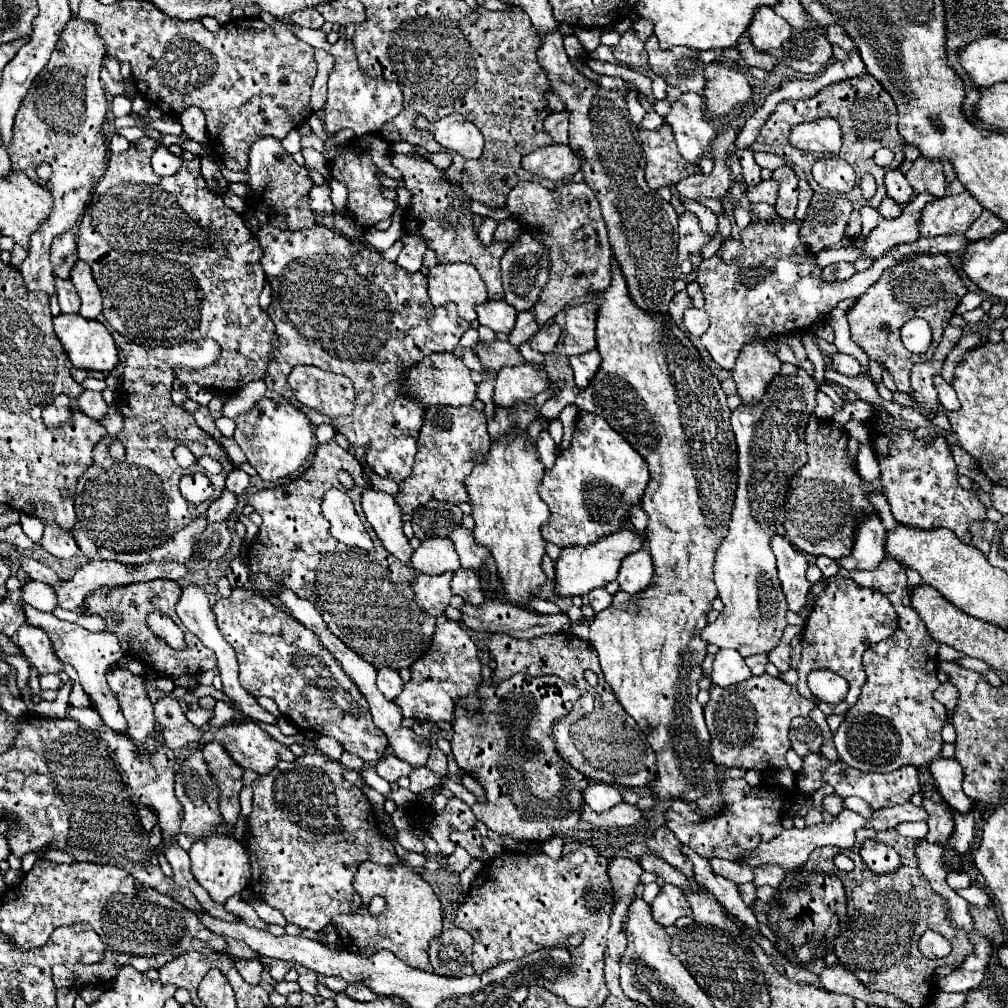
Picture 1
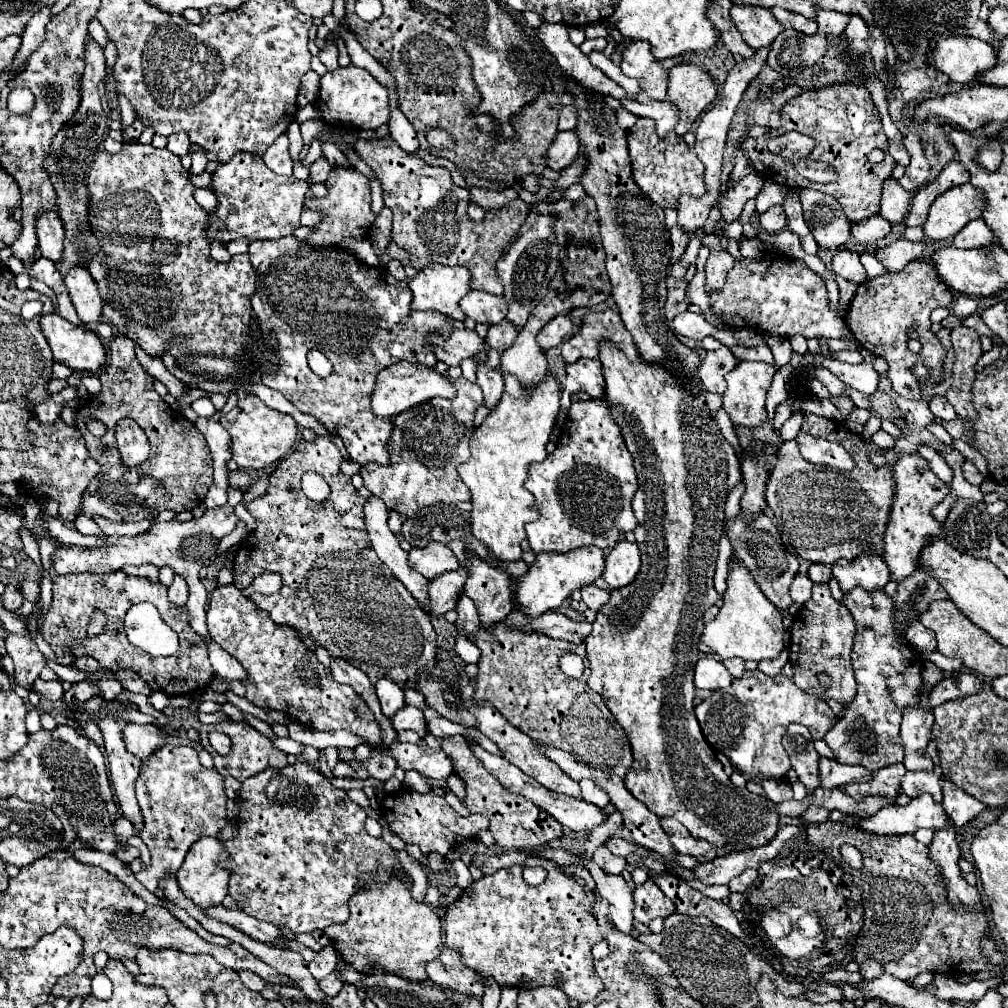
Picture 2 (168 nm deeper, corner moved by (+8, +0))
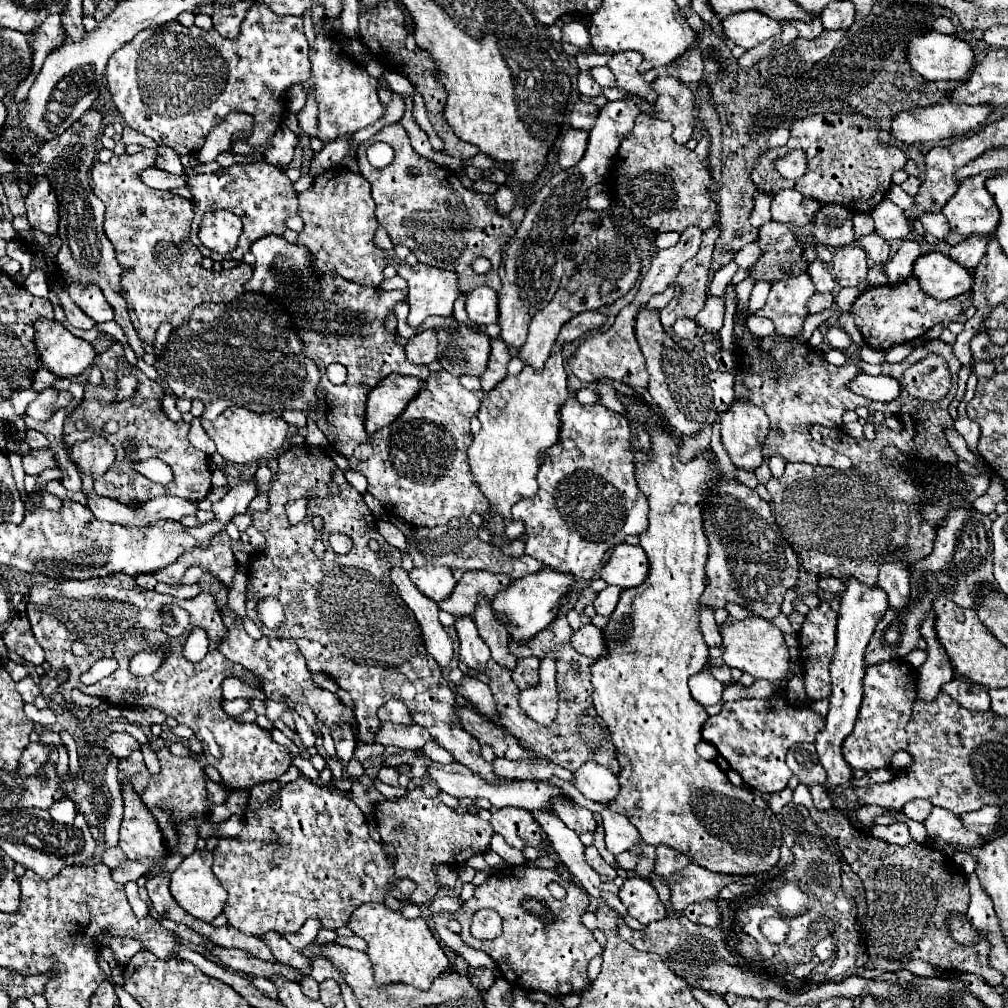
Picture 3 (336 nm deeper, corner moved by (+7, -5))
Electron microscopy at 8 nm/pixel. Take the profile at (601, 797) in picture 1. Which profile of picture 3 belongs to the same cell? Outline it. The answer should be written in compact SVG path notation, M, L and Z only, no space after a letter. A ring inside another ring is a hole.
M585 762L575 774L573 784L589 798L601 804L609 804L615 800L619 792L619 780L607 768L599 766L597 762Z

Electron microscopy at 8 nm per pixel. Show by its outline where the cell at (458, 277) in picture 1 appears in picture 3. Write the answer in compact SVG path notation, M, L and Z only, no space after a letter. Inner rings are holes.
M401 264L397 268L397 274L401 278L407 280L409 288L407 288L407 302L409 302L409 316L407 316L407 324L411 328L421 326L421 322L427 316L453 316L453 302L461 296L459 284L457 284L457 274L449 272L449 270L441 270L441 268L431 268L425 264L415 264L415 266L407 266Z

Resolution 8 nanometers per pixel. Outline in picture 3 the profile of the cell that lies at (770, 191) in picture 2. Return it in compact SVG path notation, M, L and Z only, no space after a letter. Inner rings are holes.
M781 190L771 200L771 216L777 222L805 226L813 220L815 212L819 210L819 202L813 198L805 198L797 190Z

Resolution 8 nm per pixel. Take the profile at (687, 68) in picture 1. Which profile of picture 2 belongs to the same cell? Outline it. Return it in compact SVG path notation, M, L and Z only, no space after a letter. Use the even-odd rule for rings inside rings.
M632 41L626 45L620 69L626 77L636 79L640 89L646 91L652 99L666 99L668 71L656 59L652 59L650 45L646 41Z

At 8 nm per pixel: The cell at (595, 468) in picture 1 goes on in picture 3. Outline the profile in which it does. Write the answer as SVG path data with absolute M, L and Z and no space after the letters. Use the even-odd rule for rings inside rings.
M567 400L561 408L561 442L563 452L547 458L537 474L539 490L533 498L521 500L513 506L513 518L525 522L525 554L557 572L571 572L587 580L597 576L607 554L613 552L627 536L643 534L647 530L647 500L635 482L635 458L631 452L629 418L601 404L583 406L577 400Z

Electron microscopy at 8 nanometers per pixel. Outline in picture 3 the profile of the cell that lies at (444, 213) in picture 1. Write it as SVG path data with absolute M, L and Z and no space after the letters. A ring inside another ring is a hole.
M399 124L385 126L373 138L361 142L357 146L357 164L361 174L371 182L371 194L377 204L377 220L389 232L393 244L407 246L421 264L457 272L463 294L469 294L479 286L489 286L495 292L501 290L497 266L505 244L513 238L517 228L509 220L509 214L501 214L497 210L491 194L479 194L463 188L453 170L417 154L409 144L407 132ZM375 142L385 142L395 150L393 162L381 170L371 166L367 160L367 148ZM411 168L417 168L419 174L411 174ZM477 256L491 260L493 268L487 274L473 272L471 262Z

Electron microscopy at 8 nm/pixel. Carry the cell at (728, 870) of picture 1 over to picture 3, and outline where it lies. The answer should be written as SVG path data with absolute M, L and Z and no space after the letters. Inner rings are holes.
M625 850L625 852L621 852L621 854L617 856L617 862L621 864L621 868L625 868L627 872L631 872L631 870L635 870L635 866L641 862L641 856L639 856L639 854L633 854L631 850Z

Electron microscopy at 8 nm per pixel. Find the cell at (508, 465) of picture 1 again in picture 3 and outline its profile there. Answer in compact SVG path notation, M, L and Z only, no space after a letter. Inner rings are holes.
M559 352L549 356L541 372L533 372L531 366L525 366L519 376L507 376L501 384L483 394L481 410L477 414L481 420L481 432L473 438L467 452L473 482L489 500L485 526L497 516L501 516L505 524L501 534L491 534L493 546L505 546L525 534L525 524L513 520L511 506L537 492L535 476L543 464L543 452L559 438L557 412L567 398L567 374Z

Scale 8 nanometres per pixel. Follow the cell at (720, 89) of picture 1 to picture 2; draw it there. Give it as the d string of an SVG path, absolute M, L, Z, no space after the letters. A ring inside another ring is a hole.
M674 65L668 73L668 101L680 111L676 133L684 135L692 129L698 115L716 99L716 83L712 77L694 65Z

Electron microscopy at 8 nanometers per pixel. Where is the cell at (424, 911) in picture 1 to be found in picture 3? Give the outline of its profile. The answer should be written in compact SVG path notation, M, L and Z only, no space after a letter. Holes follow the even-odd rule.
M365 904L351 914L349 928L367 940L367 954L371 958L377 984L405 982L419 990L429 990L433 980L449 968L449 960L429 930L427 922L419 916L415 920L403 918L399 910L391 910L385 904Z

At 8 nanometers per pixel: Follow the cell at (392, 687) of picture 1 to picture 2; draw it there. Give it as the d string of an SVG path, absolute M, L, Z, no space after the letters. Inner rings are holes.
M378 681L376 683L376 695L382 707L382 713L392 719L398 709L402 709L404 703L404 691L398 685L392 685L392 681Z

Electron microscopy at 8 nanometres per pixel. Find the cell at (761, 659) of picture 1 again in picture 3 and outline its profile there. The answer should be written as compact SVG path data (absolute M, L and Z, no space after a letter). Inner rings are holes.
M721 664L721 666L709 666L709 672L711 672L719 682L723 682L723 684L731 682L731 668L727 668L725 664Z

